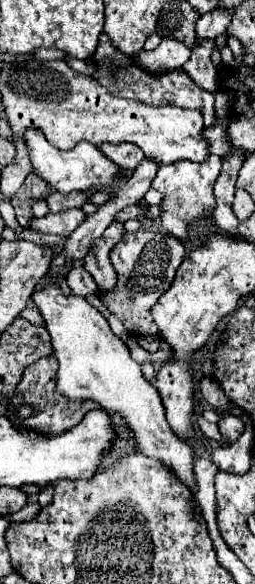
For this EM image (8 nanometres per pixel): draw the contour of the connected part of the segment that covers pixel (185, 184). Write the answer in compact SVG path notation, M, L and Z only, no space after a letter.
M212 155L206 163L192 163L192 161L176 161L170 165L162 165L152 181L152 187L162 193L162 225L168 235L176 239L186 239L190 225L198 225L202 229L214 229L216 221L212 217L216 197L214 197L214 181L222 169L222 159Z

